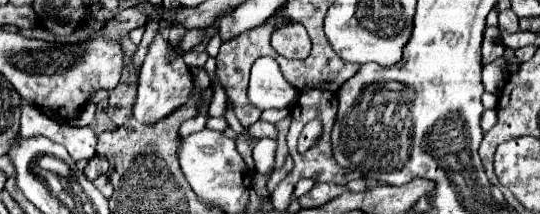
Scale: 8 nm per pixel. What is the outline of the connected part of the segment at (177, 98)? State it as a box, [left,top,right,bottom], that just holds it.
[134,35,194,125]

